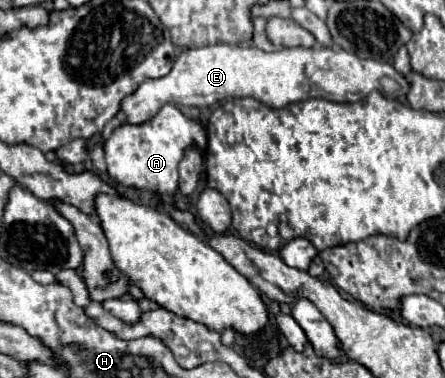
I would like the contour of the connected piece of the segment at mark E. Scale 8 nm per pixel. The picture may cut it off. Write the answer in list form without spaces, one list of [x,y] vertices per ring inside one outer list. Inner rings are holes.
[[[215,43],[197,49],[185,49],[169,75],[161,79],[147,79],[139,89],[121,101],[123,125],[147,123],[165,103],[171,105],[191,105],[191,107],[211,107],[213,103],[229,97],[255,97],[267,107],[281,109],[291,103],[299,103],[311,97],[323,97],[337,103],[351,103],[365,99],[371,91],[381,89],[379,79],[391,77],[401,83],[401,75],[389,65],[373,59],[359,59],[339,47],[327,49],[279,49],[265,53],[257,47],[239,47],[229,43]],[[395,73],[395,77],[393,77]]]

